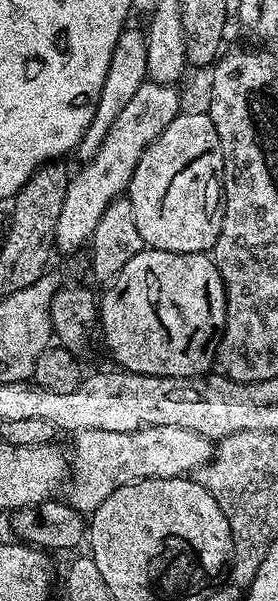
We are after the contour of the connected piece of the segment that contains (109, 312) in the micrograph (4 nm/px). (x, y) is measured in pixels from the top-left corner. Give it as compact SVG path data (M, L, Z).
M144 248L108 285L98 302L100 338L106 341L106 350L121 369L132 374L148 376L176 376L197 378L215 365L218 341L226 323L226 293L224 280L209 253L185 254Z

